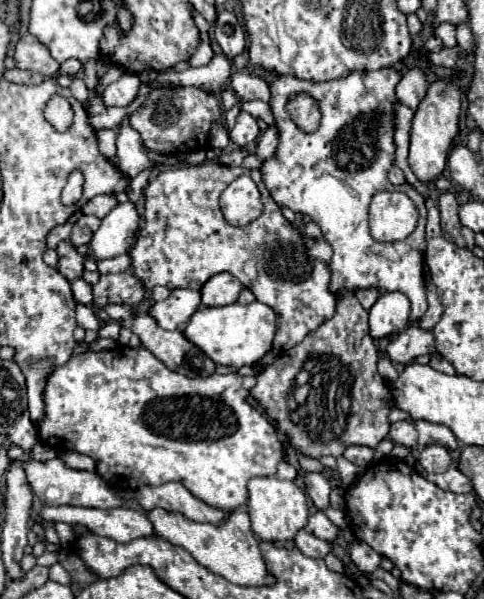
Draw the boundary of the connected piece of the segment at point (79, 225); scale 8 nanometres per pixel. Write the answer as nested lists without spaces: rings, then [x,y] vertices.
[[[81,216],[81,218],[73,224],[71,244],[73,244],[73,246],[89,244],[89,238],[93,238],[93,232],[97,230],[97,226],[101,226],[101,220],[99,220],[97,216]]]

